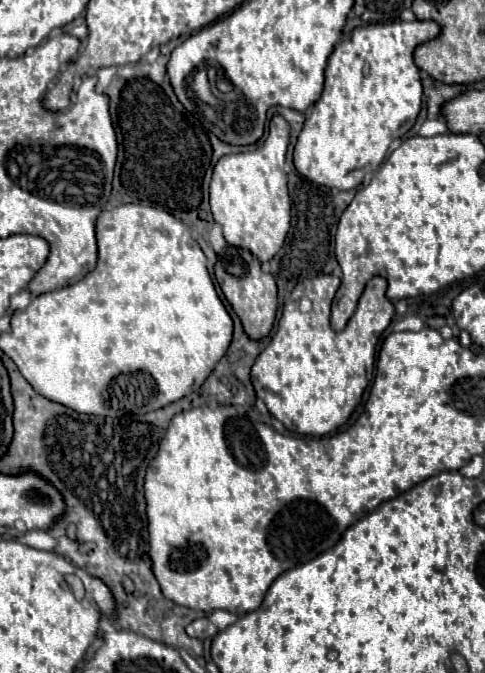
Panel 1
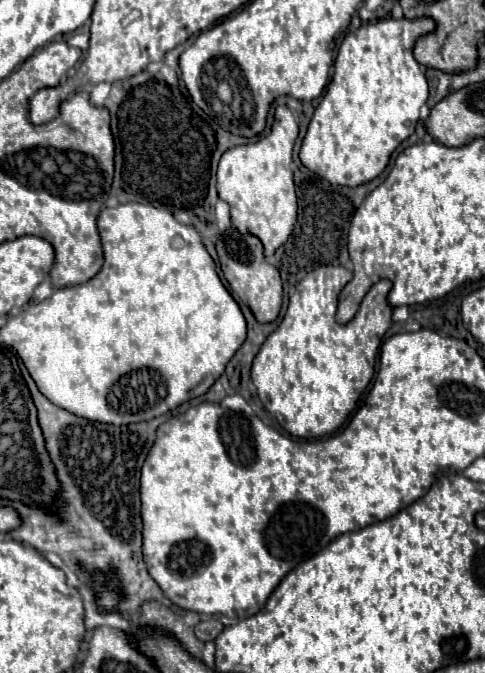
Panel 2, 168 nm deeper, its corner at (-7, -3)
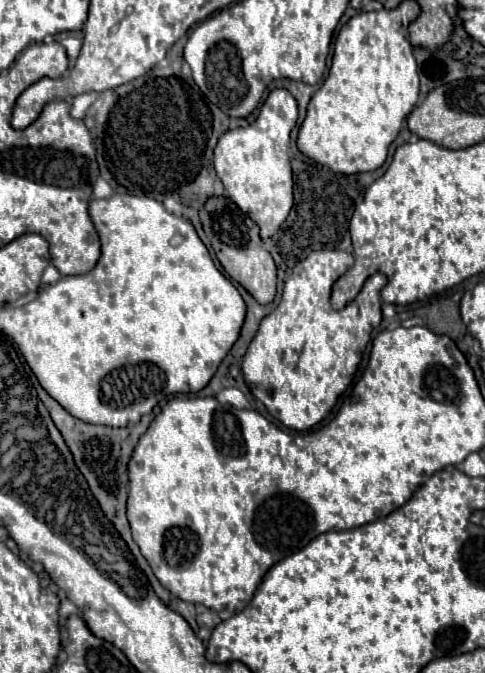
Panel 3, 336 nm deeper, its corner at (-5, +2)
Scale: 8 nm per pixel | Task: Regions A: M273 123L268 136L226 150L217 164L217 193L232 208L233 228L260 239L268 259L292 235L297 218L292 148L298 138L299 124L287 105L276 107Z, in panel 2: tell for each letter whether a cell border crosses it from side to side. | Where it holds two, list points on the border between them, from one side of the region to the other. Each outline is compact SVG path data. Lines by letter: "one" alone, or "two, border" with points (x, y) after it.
A: one

